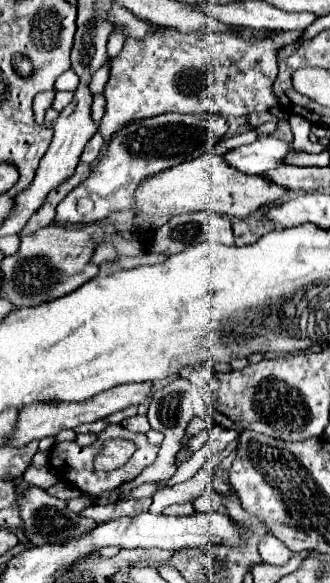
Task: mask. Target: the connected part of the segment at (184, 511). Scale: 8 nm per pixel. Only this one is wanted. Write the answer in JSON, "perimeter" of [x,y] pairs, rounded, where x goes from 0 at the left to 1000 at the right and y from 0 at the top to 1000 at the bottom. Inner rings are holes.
{"perimeter":[[[576,861],[539,864],[539,868],[515,868],[515,871],[497,875],[500,883],[536,882],[539,885],[582,885],[588,878],[594,878],[594,875],[588,875],[588,868],[582,868]]]}

